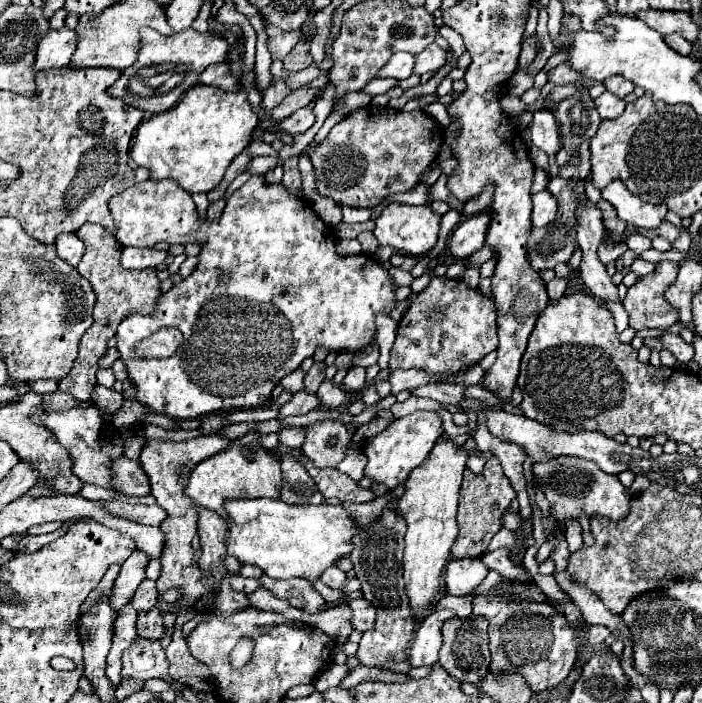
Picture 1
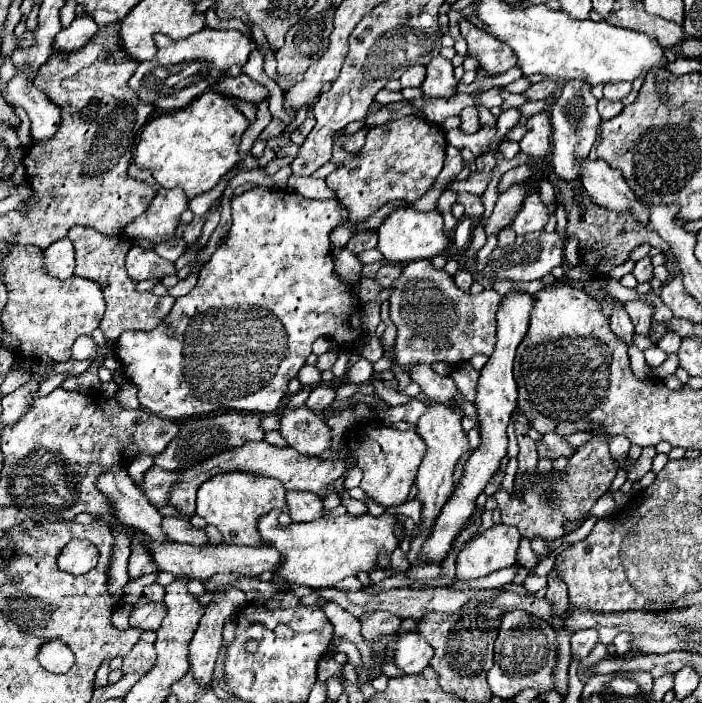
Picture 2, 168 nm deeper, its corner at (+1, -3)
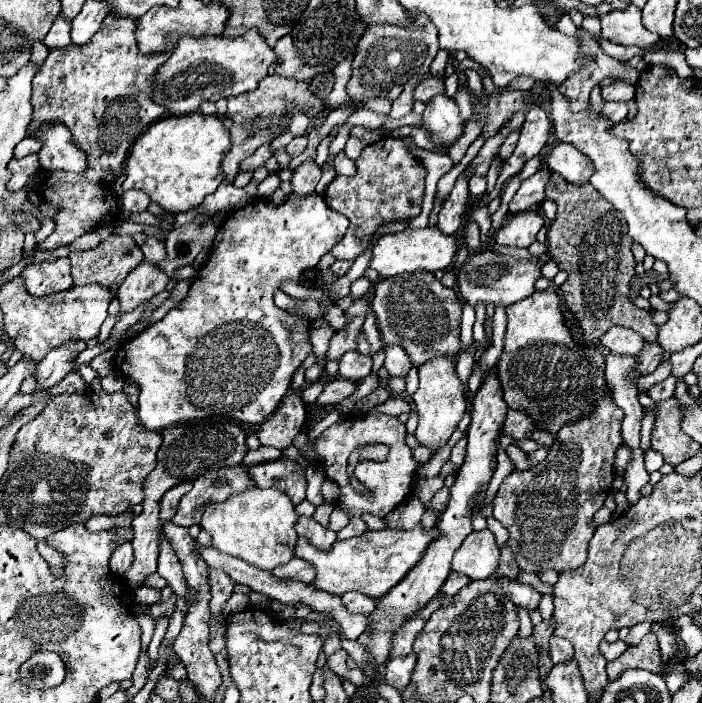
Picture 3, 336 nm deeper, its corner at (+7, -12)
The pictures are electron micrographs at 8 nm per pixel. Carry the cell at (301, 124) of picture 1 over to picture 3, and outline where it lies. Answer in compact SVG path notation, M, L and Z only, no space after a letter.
M307 134L293 138L293 140L287 144L287 152L289 152L289 156L297 156L297 154L301 154L301 152L305 150L305 146L307 146Z

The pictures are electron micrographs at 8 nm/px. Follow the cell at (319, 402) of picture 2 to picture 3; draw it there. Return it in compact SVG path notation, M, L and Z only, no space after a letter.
M335 378L335 380L329 380L321 392L321 396L317 398L317 406L319 408L335 408L343 398L351 396L355 392L357 384L351 384L349 380L343 380L343 378Z

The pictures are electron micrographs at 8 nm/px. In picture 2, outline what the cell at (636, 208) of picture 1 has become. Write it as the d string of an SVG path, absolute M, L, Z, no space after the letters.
M583 159L581 161L581 175L583 175L583 189L591 195L597 205L615 209L615 211L631 211L639 225L645 225L649 219L647 209L639 203L633 195L631 187L625 183L619 169L609 167L609 163L601 159Z

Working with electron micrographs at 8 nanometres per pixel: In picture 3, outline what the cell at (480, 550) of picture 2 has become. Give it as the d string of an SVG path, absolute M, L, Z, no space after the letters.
M489 528L471 532L453 556L453 570L471 580L487 580L499 568L499 548Z

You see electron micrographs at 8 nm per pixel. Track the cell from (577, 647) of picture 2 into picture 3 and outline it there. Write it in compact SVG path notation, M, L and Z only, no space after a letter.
M553 636L553 638L551 638L551 660L553 660L553 664L569 662L571 658L573 658L571 642L569 642L569 640L563 640L563 638Z

